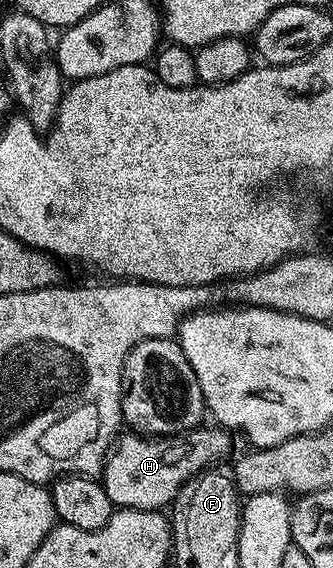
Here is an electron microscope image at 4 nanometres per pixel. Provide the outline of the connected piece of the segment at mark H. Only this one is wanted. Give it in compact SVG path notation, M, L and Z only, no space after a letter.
M200 426L195 431L183 432L180 436L145 436L133 431L120 435L108 455L107 463L103 466L101 477L101 483L109 494L112 505L116 509L136 508L150 512L166 509L186 480L193 478L205 468L218 465L230 454L232 433L218 426L207 427Z

